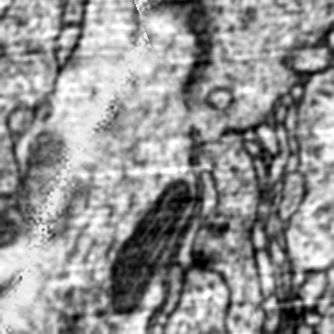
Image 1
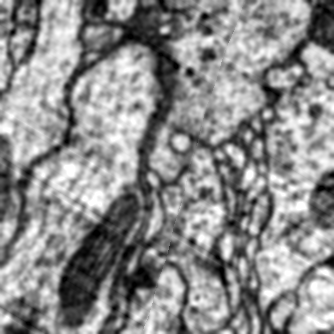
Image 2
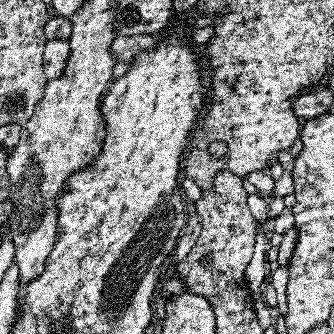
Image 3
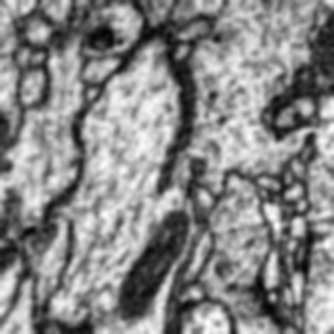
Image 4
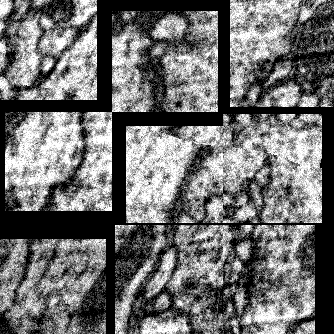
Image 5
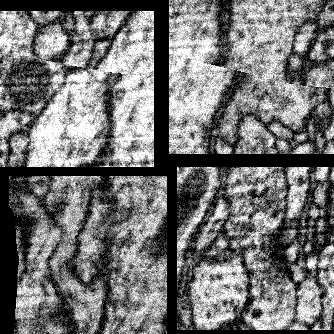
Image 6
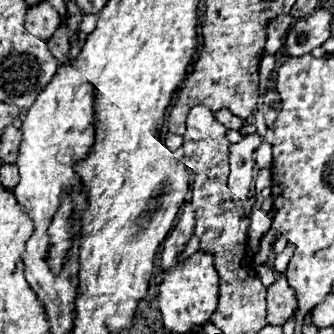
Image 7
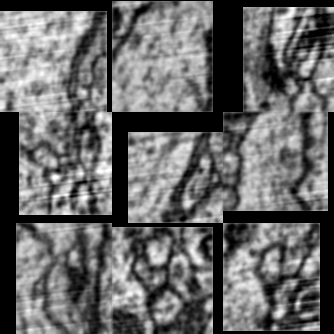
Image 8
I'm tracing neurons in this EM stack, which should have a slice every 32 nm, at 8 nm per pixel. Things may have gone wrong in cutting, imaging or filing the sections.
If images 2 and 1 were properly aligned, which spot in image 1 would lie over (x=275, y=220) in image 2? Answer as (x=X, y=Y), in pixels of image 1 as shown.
(x=307, y=201)

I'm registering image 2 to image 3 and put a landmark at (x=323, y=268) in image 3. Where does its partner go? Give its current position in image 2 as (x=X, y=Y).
(x=293, y=239)

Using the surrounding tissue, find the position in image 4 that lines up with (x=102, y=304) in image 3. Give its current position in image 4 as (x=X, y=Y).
(x=120, y=316)

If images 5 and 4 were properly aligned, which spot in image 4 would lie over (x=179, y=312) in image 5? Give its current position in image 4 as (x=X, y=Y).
(x=215, y=300)

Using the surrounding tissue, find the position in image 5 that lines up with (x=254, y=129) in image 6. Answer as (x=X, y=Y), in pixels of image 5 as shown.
(x=219, y=207)

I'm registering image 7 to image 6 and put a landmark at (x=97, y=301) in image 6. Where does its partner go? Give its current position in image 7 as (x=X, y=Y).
(x=68, y=294)

